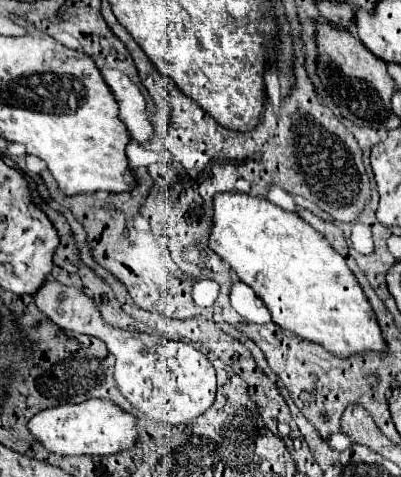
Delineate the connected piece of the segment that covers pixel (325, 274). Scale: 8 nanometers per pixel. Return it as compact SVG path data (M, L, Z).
M223 192L213 196L213 228L209 232L209 248L239 276L241 282L253 288L263 300L277 326L291 330L303 340L317 342L337 356L351 356L361 350L385 350L377 318L357 284L353 272L347 268L345 258L337 254L321 232L311 228L301 216L287 212L273 202L249 196Z

